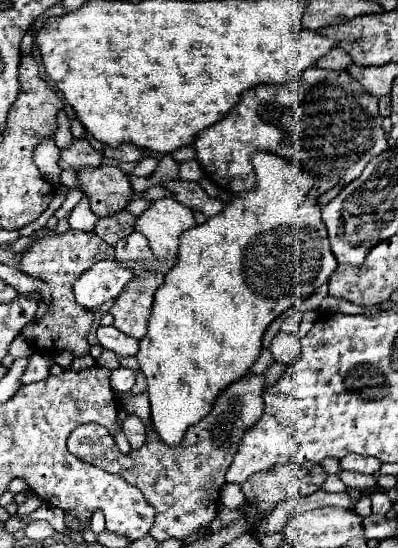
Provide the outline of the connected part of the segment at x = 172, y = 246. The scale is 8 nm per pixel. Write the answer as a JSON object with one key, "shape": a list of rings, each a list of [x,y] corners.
{"shape":[[[172,198],[156,200],[142,216],[136,218],[136,230],[150,242],[158,260],[178,256],[180,236],[196,224],[192,210]]]}

